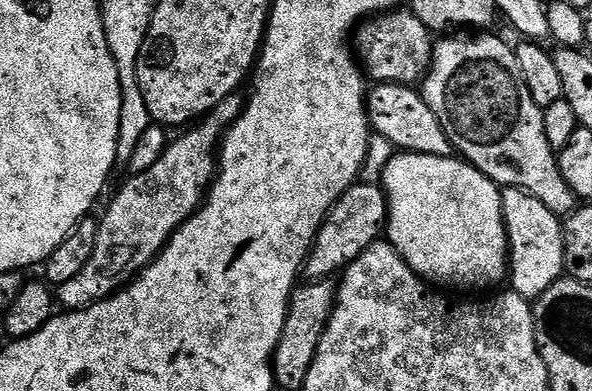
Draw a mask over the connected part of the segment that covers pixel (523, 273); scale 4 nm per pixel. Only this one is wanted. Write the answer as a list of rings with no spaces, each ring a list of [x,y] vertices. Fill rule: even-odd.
[[[501,188],[501,213],[509,239],[508,287],[532,302],[565,276],[562,217],[521,188]]]

